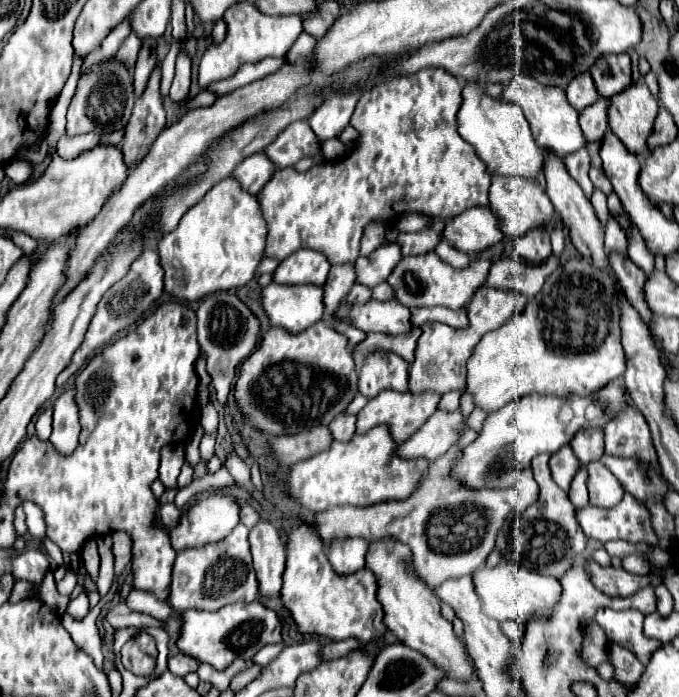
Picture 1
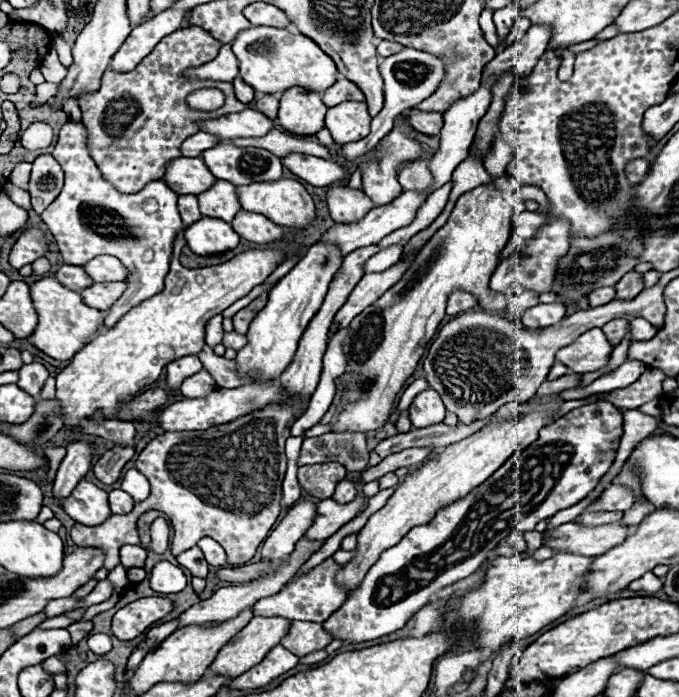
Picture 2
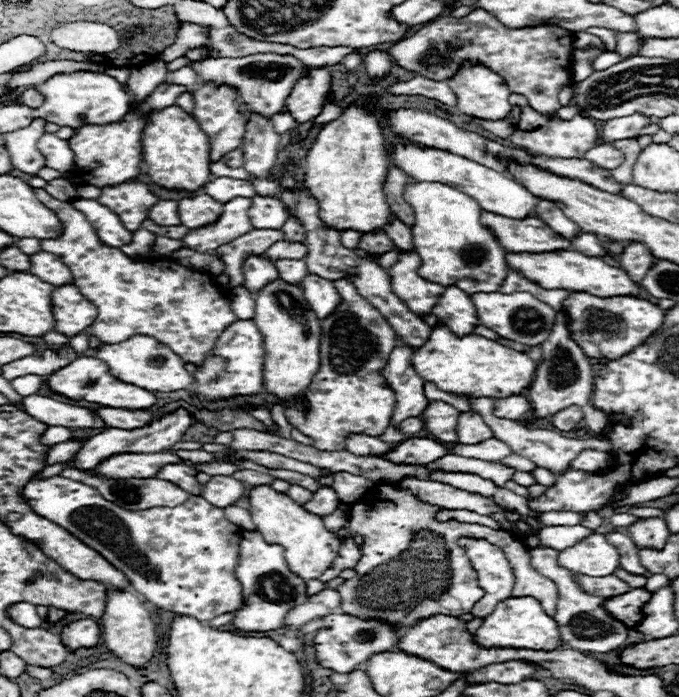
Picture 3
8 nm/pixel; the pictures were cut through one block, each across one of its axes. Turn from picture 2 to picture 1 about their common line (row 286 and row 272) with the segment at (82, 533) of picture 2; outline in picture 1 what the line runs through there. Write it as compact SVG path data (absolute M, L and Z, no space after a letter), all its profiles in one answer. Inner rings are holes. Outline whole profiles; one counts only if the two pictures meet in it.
M353 263L338 264L330 268L328 282L324 282L324 312L332 314L354 286L356 274Z

